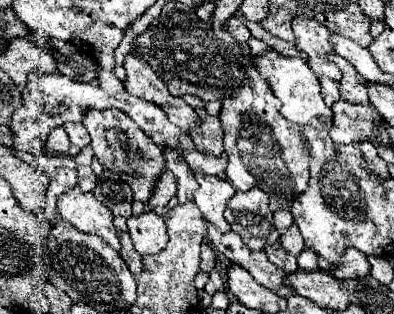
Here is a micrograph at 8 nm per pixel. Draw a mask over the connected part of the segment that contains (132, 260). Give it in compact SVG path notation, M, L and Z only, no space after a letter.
M119 233L119 241L121 241L121 251L119 251L119 255L125 259L125 263L127 263L129 271L131 271L133 275L141 273L141 269L143 269L141 255L133 249L131 239L129 239L129 233Z

